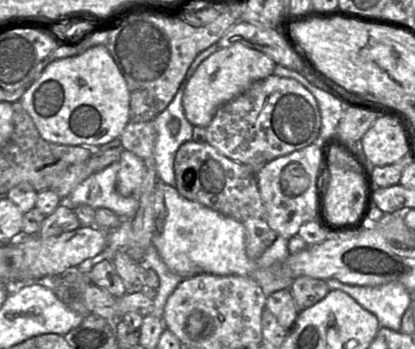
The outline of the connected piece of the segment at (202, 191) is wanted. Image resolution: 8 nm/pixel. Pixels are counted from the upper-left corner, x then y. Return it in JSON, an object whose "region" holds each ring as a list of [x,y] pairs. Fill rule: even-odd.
{"region":[[[207,141],[183,143],[174,160],[176,189],[184,198],[198,202],[225,216],[240,221],[246,232],[246,254],[256,261],[276,240],[278,234],[267,222],[267,211],[262,201],[257,174],[248,165],[221,154]]]}

